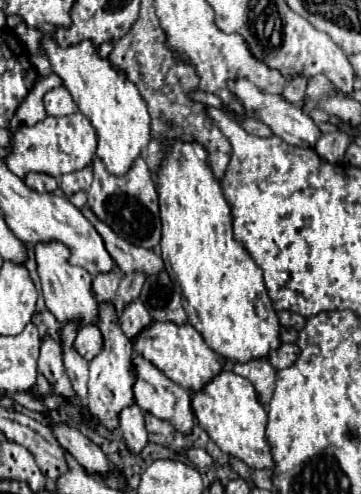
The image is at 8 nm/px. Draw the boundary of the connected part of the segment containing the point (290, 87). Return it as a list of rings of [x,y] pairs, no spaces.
[[[298,77],[293,79],[284,89],[282,96],[291,103],[303,99],[308,85],[308,78]]]

